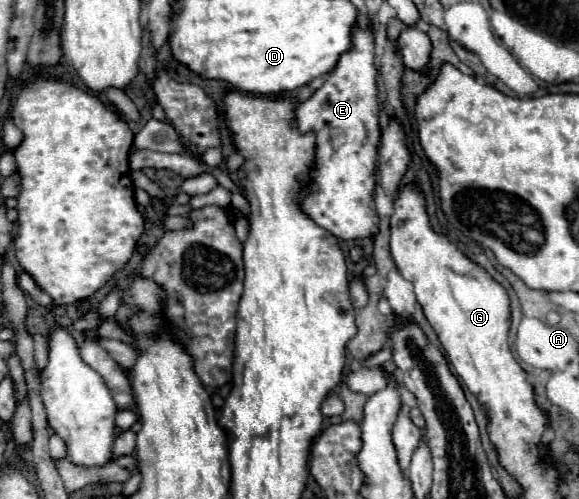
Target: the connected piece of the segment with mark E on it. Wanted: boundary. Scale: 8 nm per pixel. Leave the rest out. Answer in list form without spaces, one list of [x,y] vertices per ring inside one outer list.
[[[356,24],[354,48],[344,52],[322,88],[296,110],[298,130],[316,132],[316,168],[312,170],[310,192],[302,200],[304,212],[324,230],[340,240],[354,240],[354,228],[378,228],[374,218],[374,160],[378,146],[378,106],[374,32]]]

